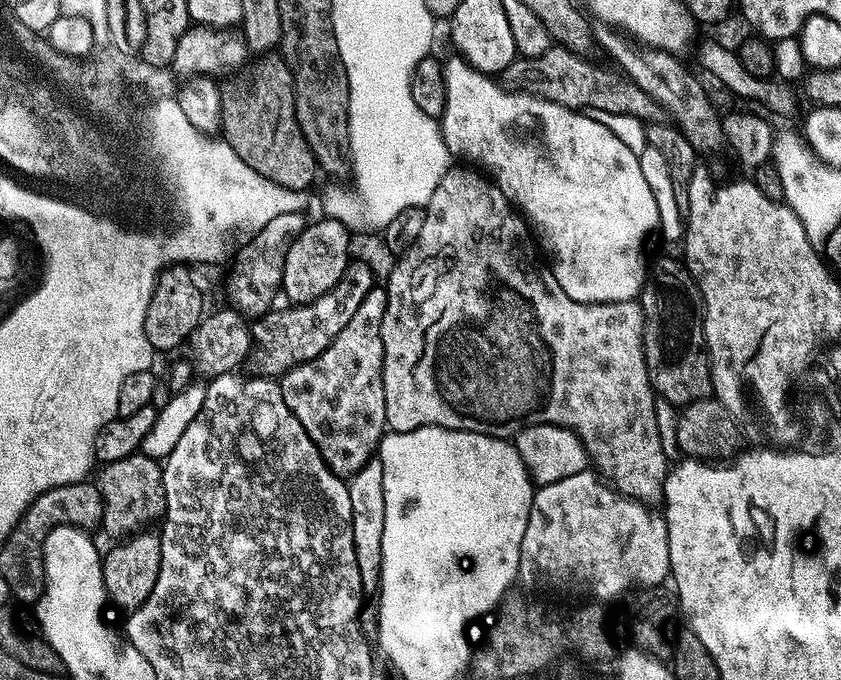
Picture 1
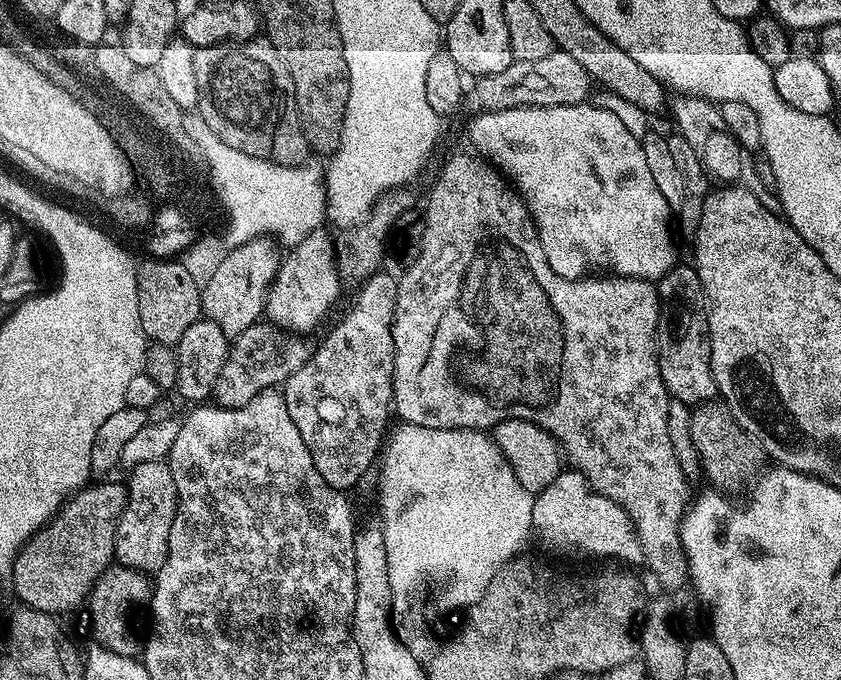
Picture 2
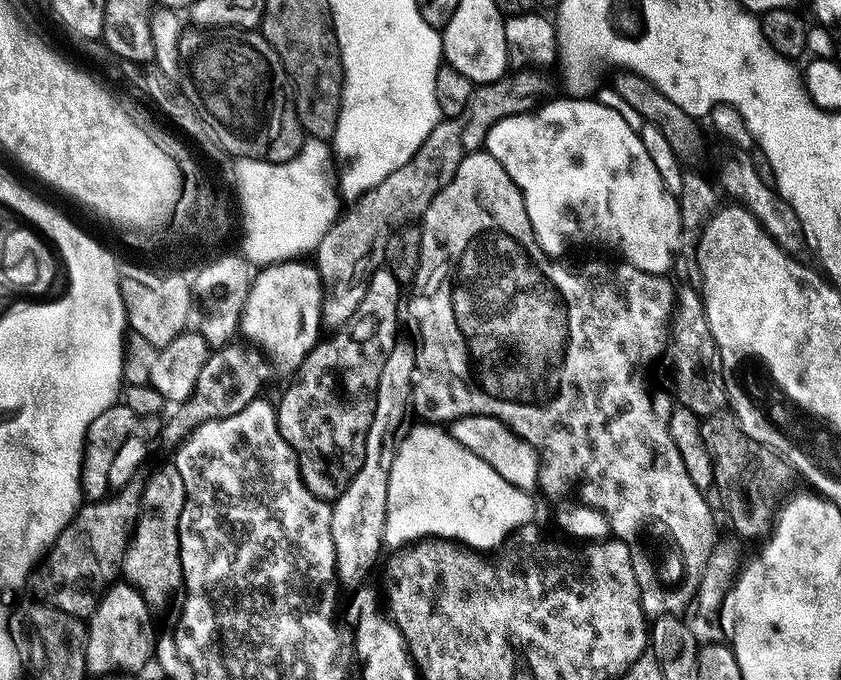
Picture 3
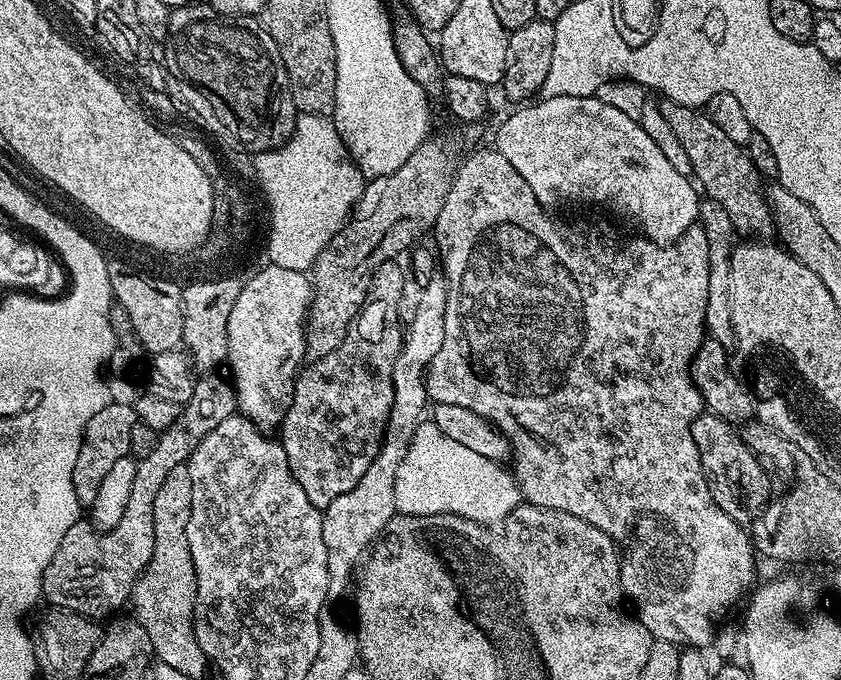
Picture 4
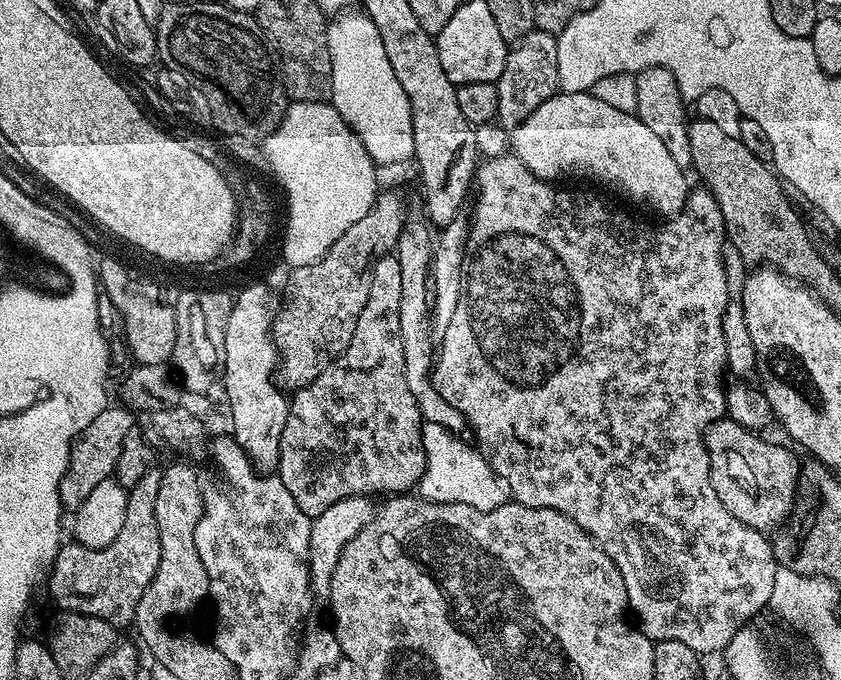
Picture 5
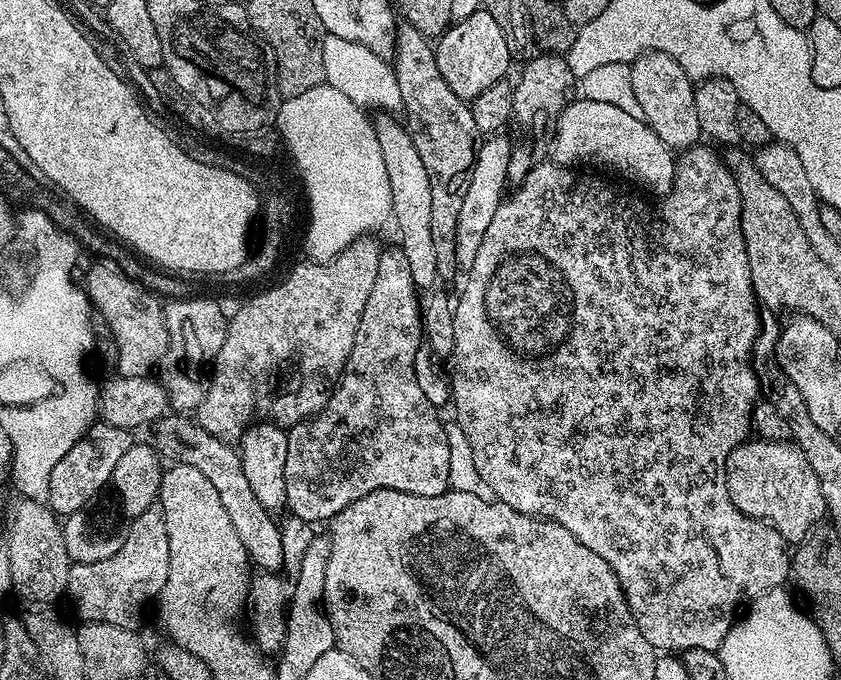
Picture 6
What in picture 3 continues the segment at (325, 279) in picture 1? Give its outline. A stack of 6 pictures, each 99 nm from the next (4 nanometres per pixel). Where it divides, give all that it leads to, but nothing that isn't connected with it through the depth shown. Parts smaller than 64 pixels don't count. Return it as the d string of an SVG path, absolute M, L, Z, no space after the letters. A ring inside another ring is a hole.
M295 259L270 264L253 275L238 327L241 337L244 335L250 343L265 348L273 366L287 374L295 373L322 336L320 274L311 263L300 263L304 262Z

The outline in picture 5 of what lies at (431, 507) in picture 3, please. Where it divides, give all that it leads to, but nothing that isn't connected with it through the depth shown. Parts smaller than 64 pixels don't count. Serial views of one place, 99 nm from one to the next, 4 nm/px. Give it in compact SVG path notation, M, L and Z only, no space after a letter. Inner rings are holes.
M435 422L425 423L422 431L426 466L418 485L418 492L423 499L434 502L458 502L474 506L478 510L494 510L509 503L510 493L506 482L488 465L483 451L477 450L471 443L468 445L466 441L460 440L464 438L457 433L446 430Z

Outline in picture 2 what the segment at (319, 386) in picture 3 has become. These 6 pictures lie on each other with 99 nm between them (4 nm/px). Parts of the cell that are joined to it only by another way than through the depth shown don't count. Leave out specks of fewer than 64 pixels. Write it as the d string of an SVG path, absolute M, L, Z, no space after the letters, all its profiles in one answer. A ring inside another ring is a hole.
M381 270L373 274L373 276L369 276L367 280L364 281L363 284L359 285L358 291L360 292L356 296L356 301L352 304L352 309L349 310L348 313L345 314L344 317L341 318L340 321L336 324L336 329L333 330L332 333L329 334L328 337L325 338L324 341L321 342L320 345L315 345L314 351L309 355L308 360L306 363L299 368L294 374L290 374L290 378L284 381L282 385L282 395L284 401L286 402L286 410L290 410L290 418L294 418L294 426L298 426L298 434L302 434L302 442L306 442L306 450L310 450L310 458L314 458L314 466L318 470L318 474L322 474L322 478L324 481L331 486L331 488L335 488L337 490L349 490L348 488L352 488L355 486L356 483L359 482L360 479L364 476L364 471L367 470L368 467L371 466L372 462L375 460L377 461L378 455L381 453L382 450L382 441L385 439L386 436L386 429L389 427L388 424L388 412L390 416L390 409L393 407L392 403L392 367L394 366L394 338L392 337L392 319L394 318L394 310L396 309L396 295L398 294L398 280L397 277L394 275L391 276L387 270Z

